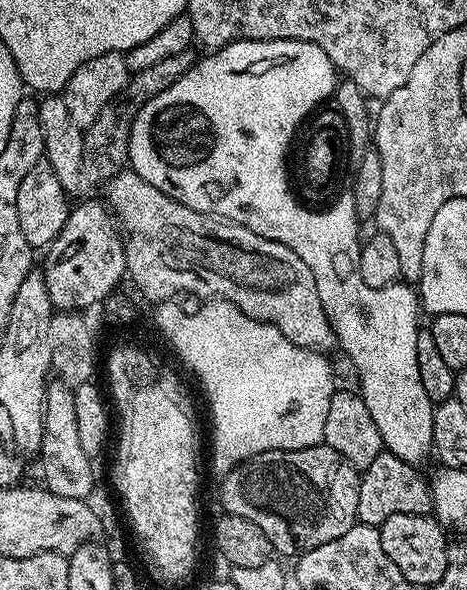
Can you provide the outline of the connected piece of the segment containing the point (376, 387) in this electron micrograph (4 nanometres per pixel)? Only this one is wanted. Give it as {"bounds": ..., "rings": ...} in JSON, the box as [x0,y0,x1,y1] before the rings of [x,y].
{"bounds":[129,41,434,463],"rings":[[[236,41],[210,52],[209,57],[198,60],[186,71],[179,80],[171,83],[167,91],[159,91],[155,99],[151,99],[135,115],[131,135],[129,136],[129,165],[132,172],[137,173],[151,187],[163,191],[171,199],[183,203],[200,213],[209,213],[213,217],[219,217],[223,221],[233,221],[237,225],[247,227],[247,231],[255,231],[255,235],[263,235],[263,239],[271,239],[275,243],[283,243],[283,247],[291,247],[307,267],[311,267],[311,275],[315,275],[315,283],[319,291],[319,299],[323,303],[323,311],[329,317],[329,326],[333,329],[336,344],[341,345],[343,352],[349,356],[349,361],[353,364],[353,369],[357,372],[357,377],[361,380],[359,392],[367,403],[367,411],[371,411],[371,419],[375,419],[375,427],[379,427],[381,444],[388,452],[396,455],[404,461],[421,463],[425,456],[430,456],[433,447],[433,407],[434,401],[427,399],[427,391],[423,391],[423,382],[419,380],[419,359],[415,359],[415,343],[417,342],[417,309],[419,313],[419,293],[412,284],[398,283],[388,285],[386,289],[372,289],[363,283],[363,275],[359,275],[359,255],[361,253],[325,253],[325,229],[321,229],[321,221],[317,217],[309,217],[309,213],[301,213],[293,201],[289,201],[289,193],[285,193],[285,188],[289,185],[285,182],[285,177],[281,177],[281,149],[285,149],[285,137],[289,137],[289,129],[293,129],[293,121],[297,117],[308,118],[322,103],[334,96],[339,84],[339,74],[333,68],[331,59],[327,59],[327,51],[315,43],[306,41]]]}

